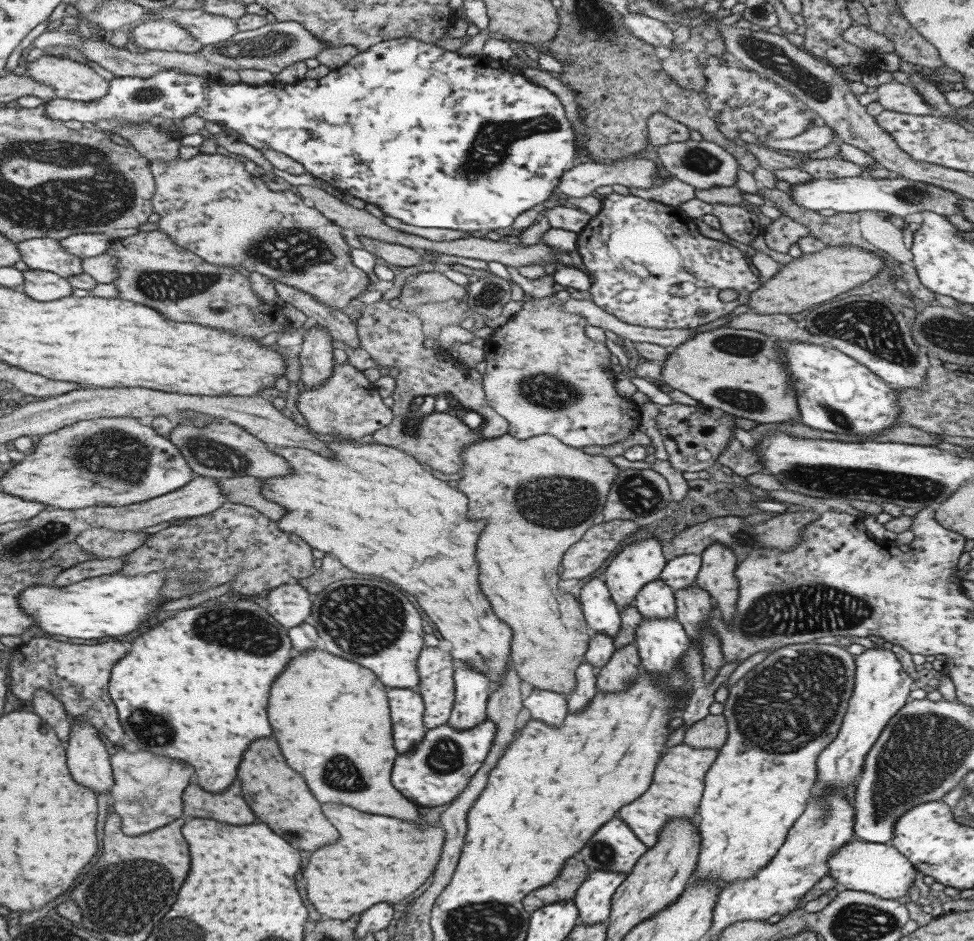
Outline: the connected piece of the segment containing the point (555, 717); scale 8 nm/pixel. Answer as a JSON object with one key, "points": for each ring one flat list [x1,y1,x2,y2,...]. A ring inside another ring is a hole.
{"points":[[532,688,530,694,522,700,522,705,529,711,531,719,541,720,551,726,559,726,567,712,565,698,561,694,536,688]]}

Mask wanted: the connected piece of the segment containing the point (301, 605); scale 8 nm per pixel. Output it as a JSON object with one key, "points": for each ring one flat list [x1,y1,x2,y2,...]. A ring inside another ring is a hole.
{"points":[[297,582,280,584,269,589,265,610,286,629,301,624,311,607,311,595]]}

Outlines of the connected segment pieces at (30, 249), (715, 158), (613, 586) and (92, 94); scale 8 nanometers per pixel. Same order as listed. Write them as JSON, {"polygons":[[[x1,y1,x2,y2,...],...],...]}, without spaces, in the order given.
{"polygons":[[[49,237,24,240,18,243,18,249,28,269,53,272,67,280,85,274,84,259,67,252,60,240]],[[685,140,680,143,672,142,654,147,655,154,663,166,674,179,680,180,695,189,707,190,713,187,734,186,737,174,737,161,733,155,718,144,705,140]],[[653,537,635,540,635,542,629,542,629,544,618,548,617,552,614,552,614,555,609,559,609,564,602,573,613,604,618,609,633,606,637,591,644,584,655,580,660,575,665,563,666,560,661,553,661,545]],[[43,55,29,63,27,75,43,84,52,86,56,90,55,95,59,98,79,100,83,103,107,96,110,87,110,82,101,78,89,64,81,64,81,62,75,62,69,58,57,58,57,56]]]}

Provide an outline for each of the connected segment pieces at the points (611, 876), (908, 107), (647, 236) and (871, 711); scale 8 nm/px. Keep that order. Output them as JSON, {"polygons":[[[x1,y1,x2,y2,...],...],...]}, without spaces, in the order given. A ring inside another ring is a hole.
{"polygons":[[[591,870,572,898,578,910,577,924,605,922,609,916,611,897,625,877,626,874,622,872]],[[891,80,875,87,874,92,874,104,877,107,915,116,936,116,933,114,934,110,923,102,923,99,909,84,904,85]],[[610,193,608,195,602,196,601,198,601,208,600,212,597,212,595,216,590,217,589,222,577,233,576,238,576,250,581,257,582,267,585,268,587,276,590,277,590,287,588,288,590,300,593,301,595,306,601,308,620,320,625,324,642,326,645,328,652,329,681,329,681,328,691,328,694,329,701,324,707,324,712,320,717,320,721,316,726,316,739,304,746,304,748,302,749,294,761,285,761,279,759,279,747,266,748,256,741,253,737,247,728,244,727,242,722,242,721,240,711,240,703,235,699,234,693,219,684,215,679,207,675,207,672,204,666,205,660,202,655,202,654,200,643,200,638,196,631,195,619,195,617,193],[721,290,735,290,738,292,737,299,729,302,721,302,717,299,717,294]],[[874,646,854,656,854,685,842,723,833,741,816,760,815,795,822,797,831,791,842,791,860,775,864,756,877,741,889,718,906,703,913,682,889,649]]]}

